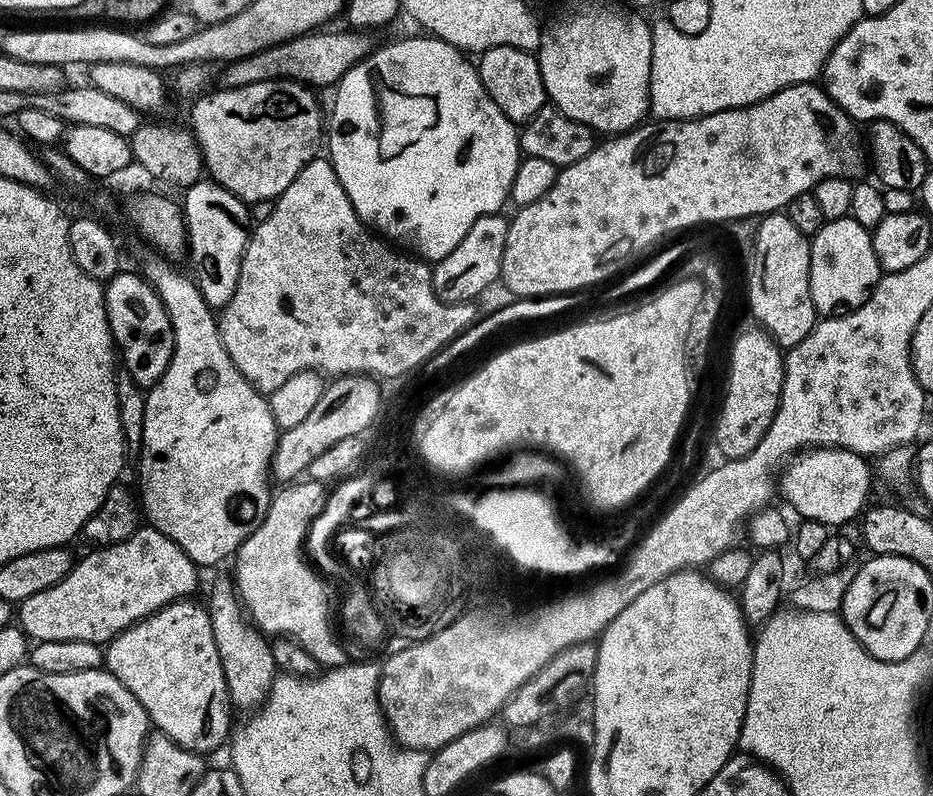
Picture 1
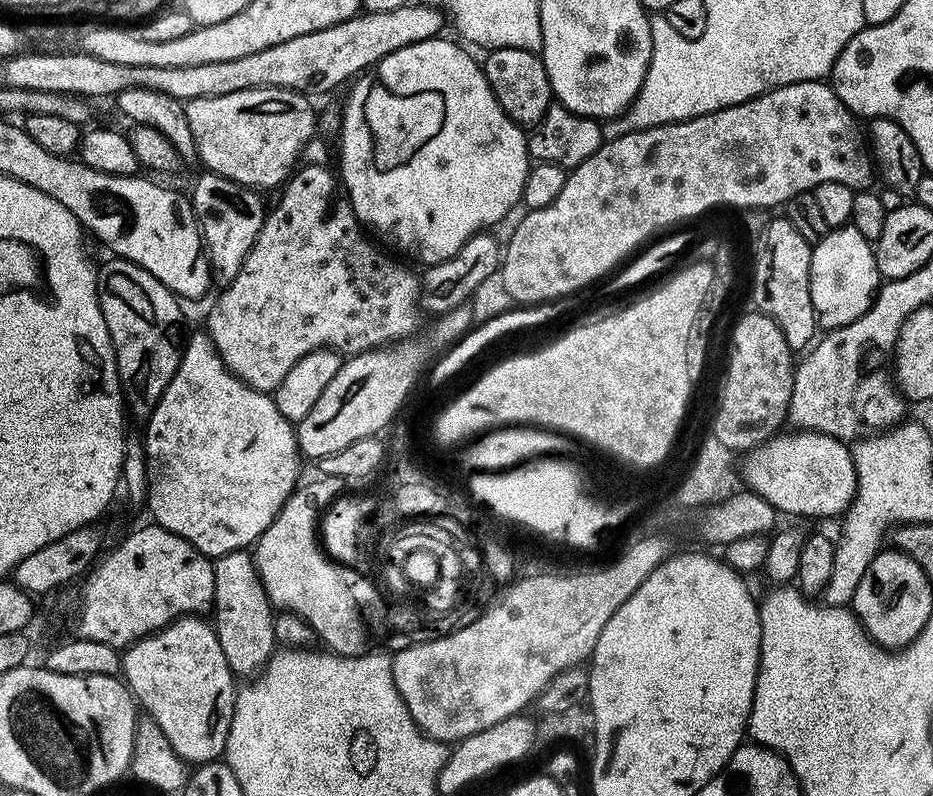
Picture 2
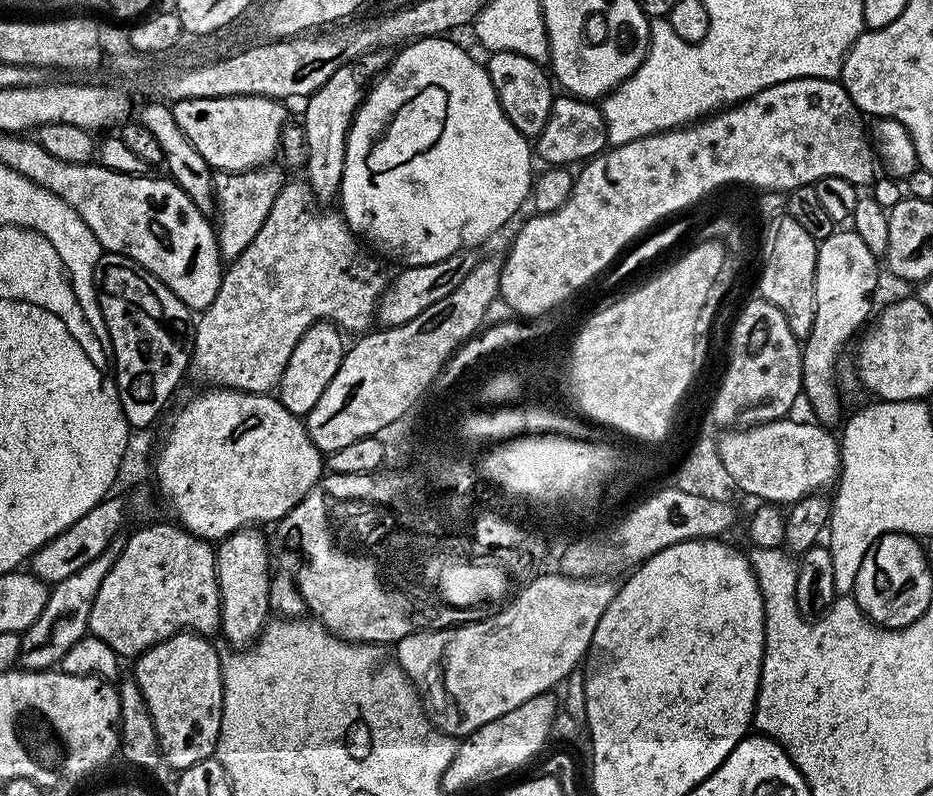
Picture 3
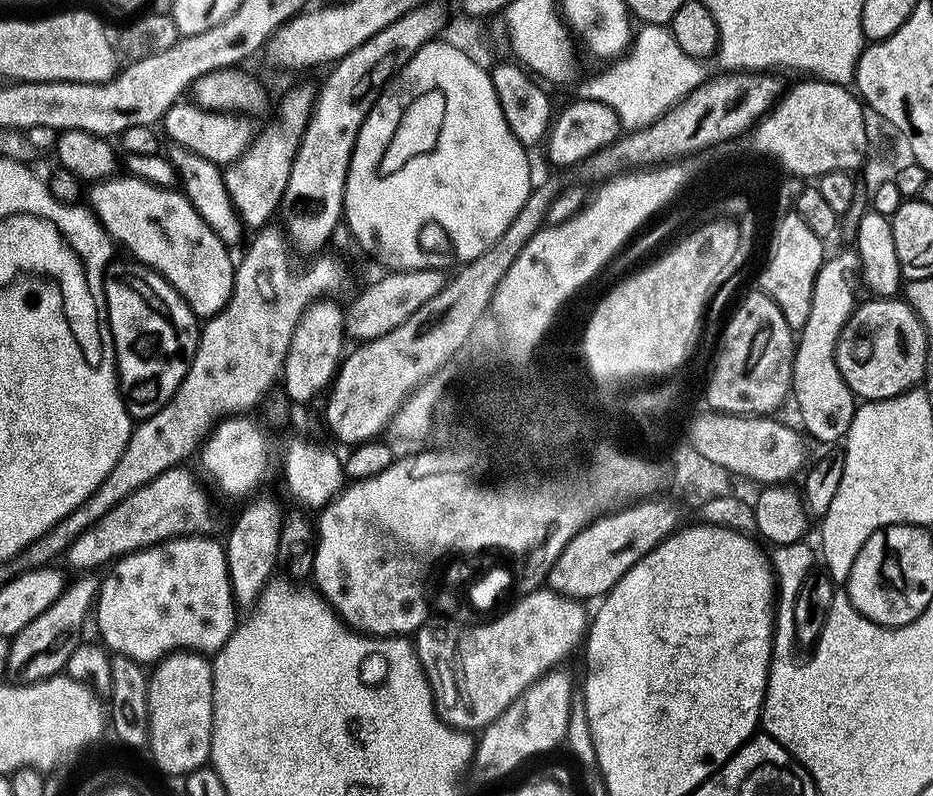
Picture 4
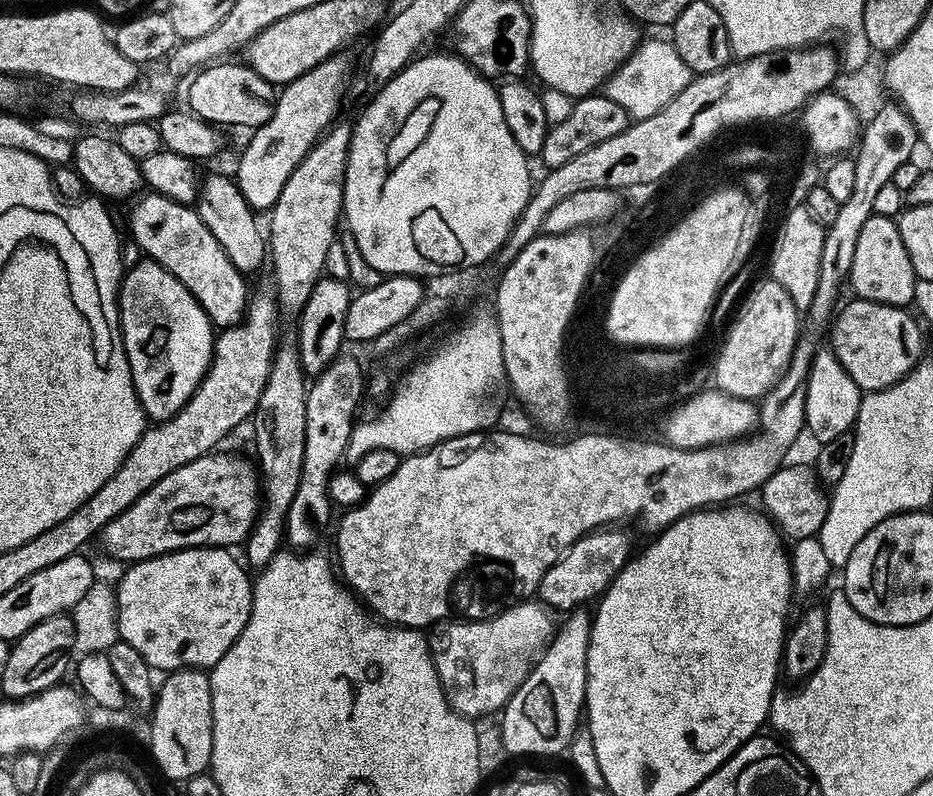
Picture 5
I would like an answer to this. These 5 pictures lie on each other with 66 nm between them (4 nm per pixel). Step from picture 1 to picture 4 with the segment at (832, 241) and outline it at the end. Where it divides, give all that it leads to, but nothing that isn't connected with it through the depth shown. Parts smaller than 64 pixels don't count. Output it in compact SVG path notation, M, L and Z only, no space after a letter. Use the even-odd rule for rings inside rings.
M855 251L840 252L837 256L829 255L816 275L810 318L806 320L806 326L798 332L791 395L794 400L796 396L796 408L800 411L801 422L804 423L803 431L809 437L812 435L820 444L839 445L847 437L850 422L854 422L858 407L858 397L850 390L836 361L836 348L858 303L848 276L857 275L859 272L860 258Z

